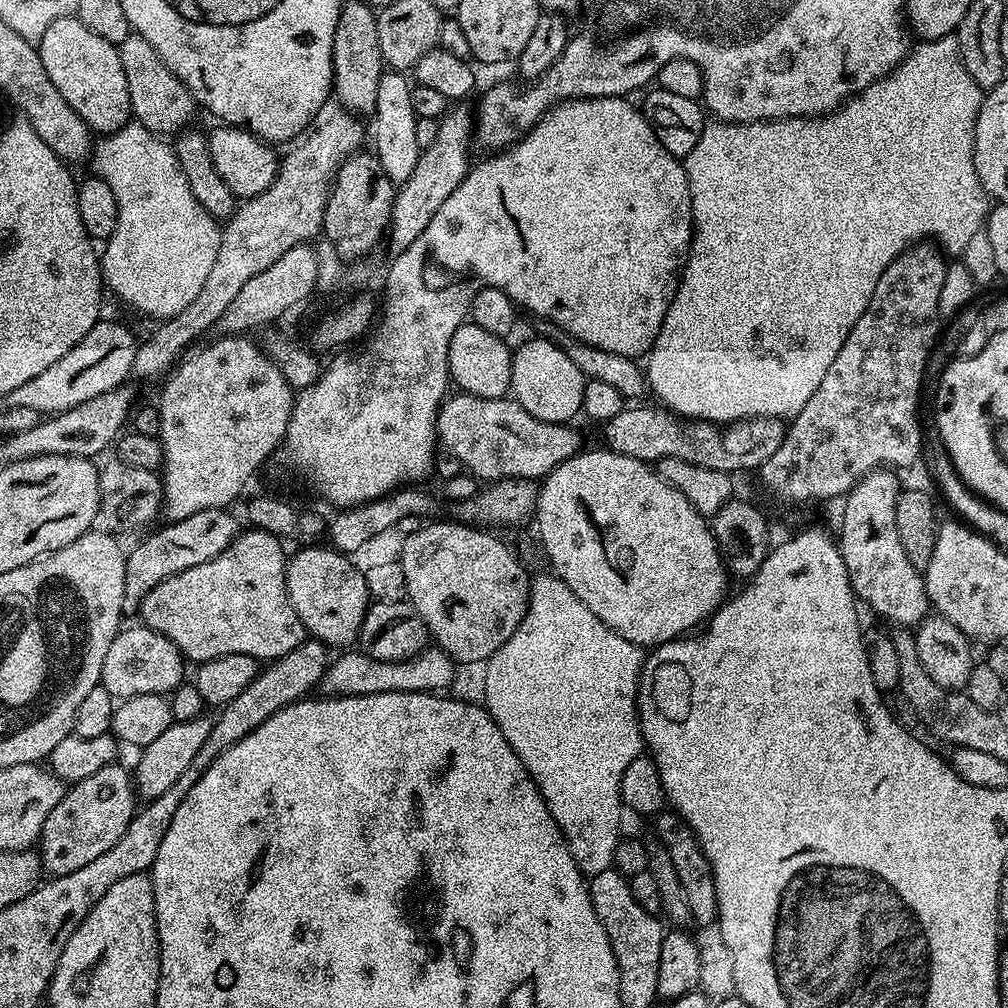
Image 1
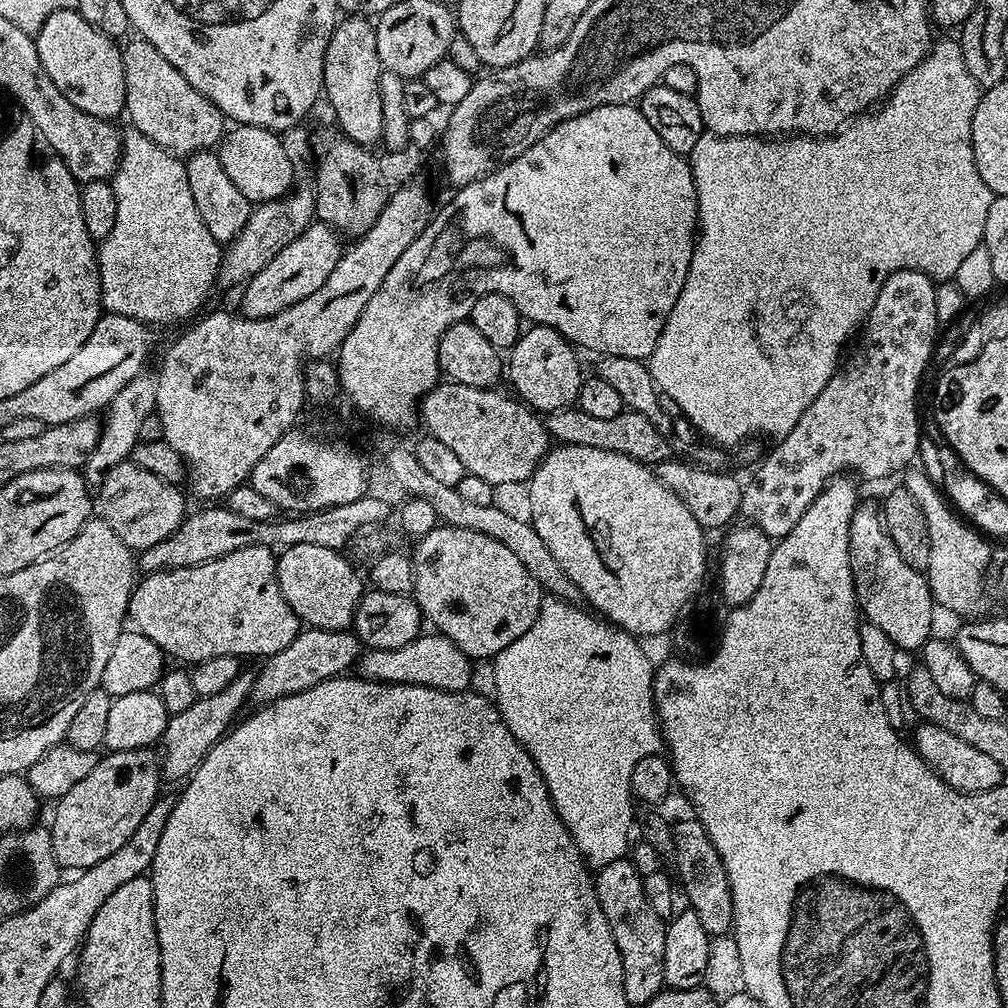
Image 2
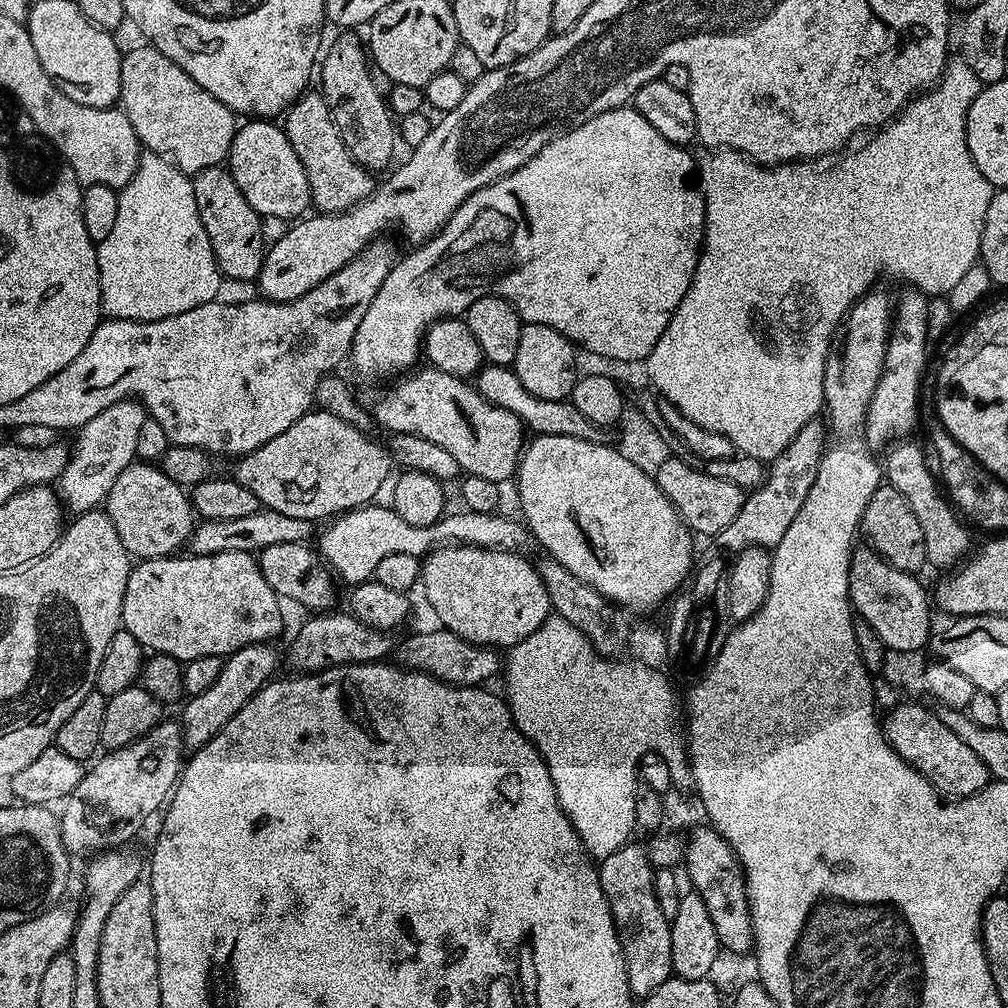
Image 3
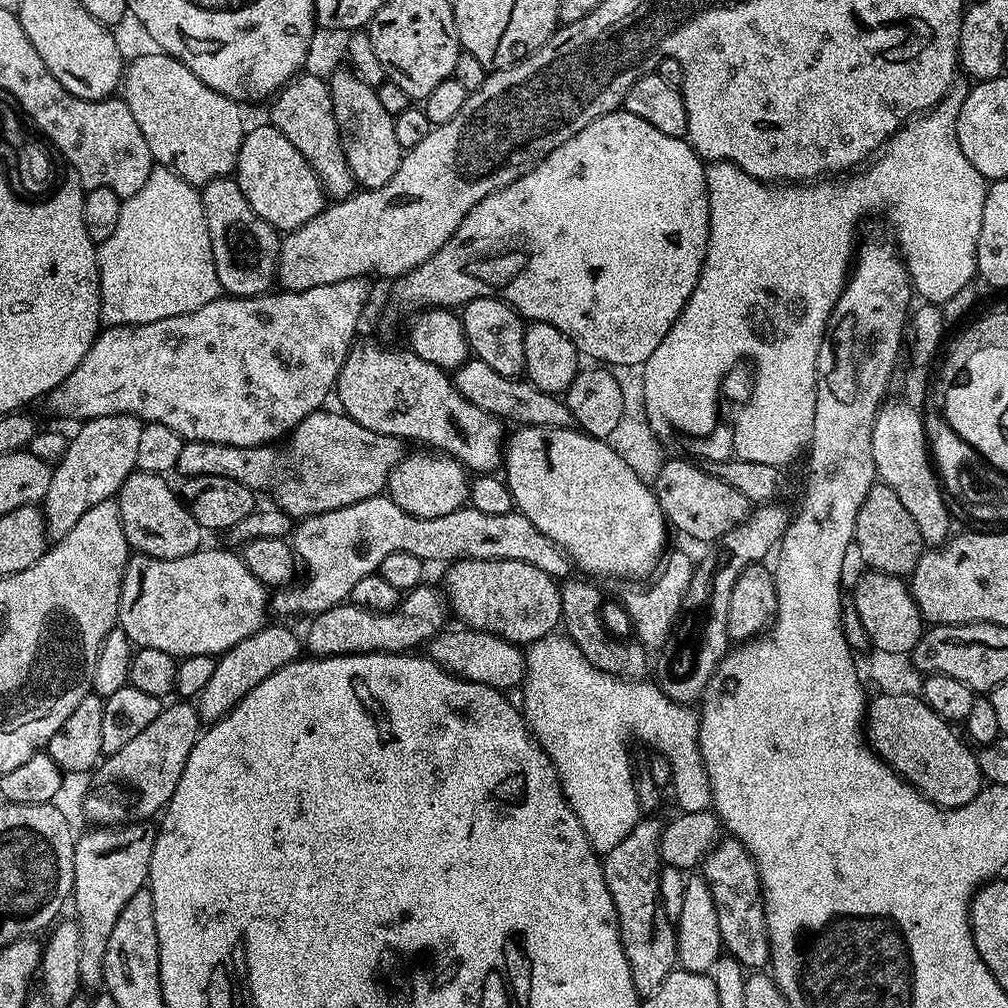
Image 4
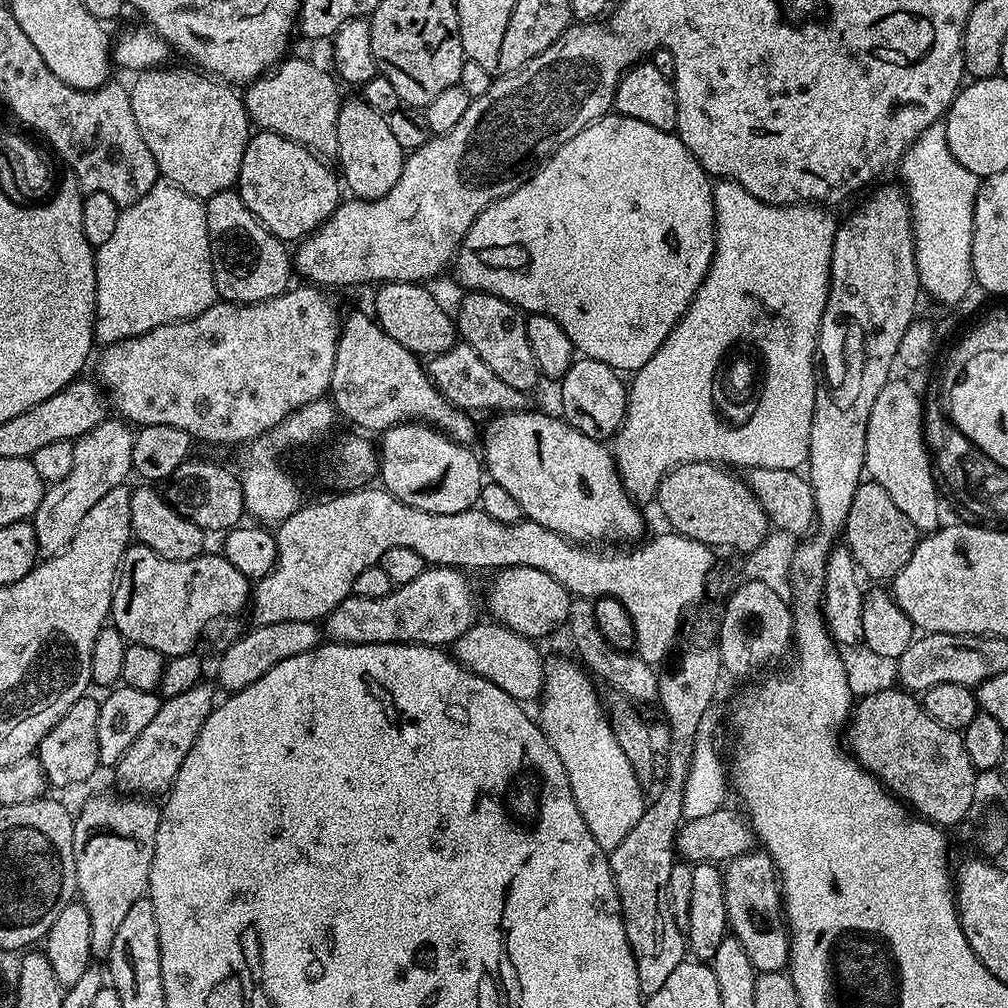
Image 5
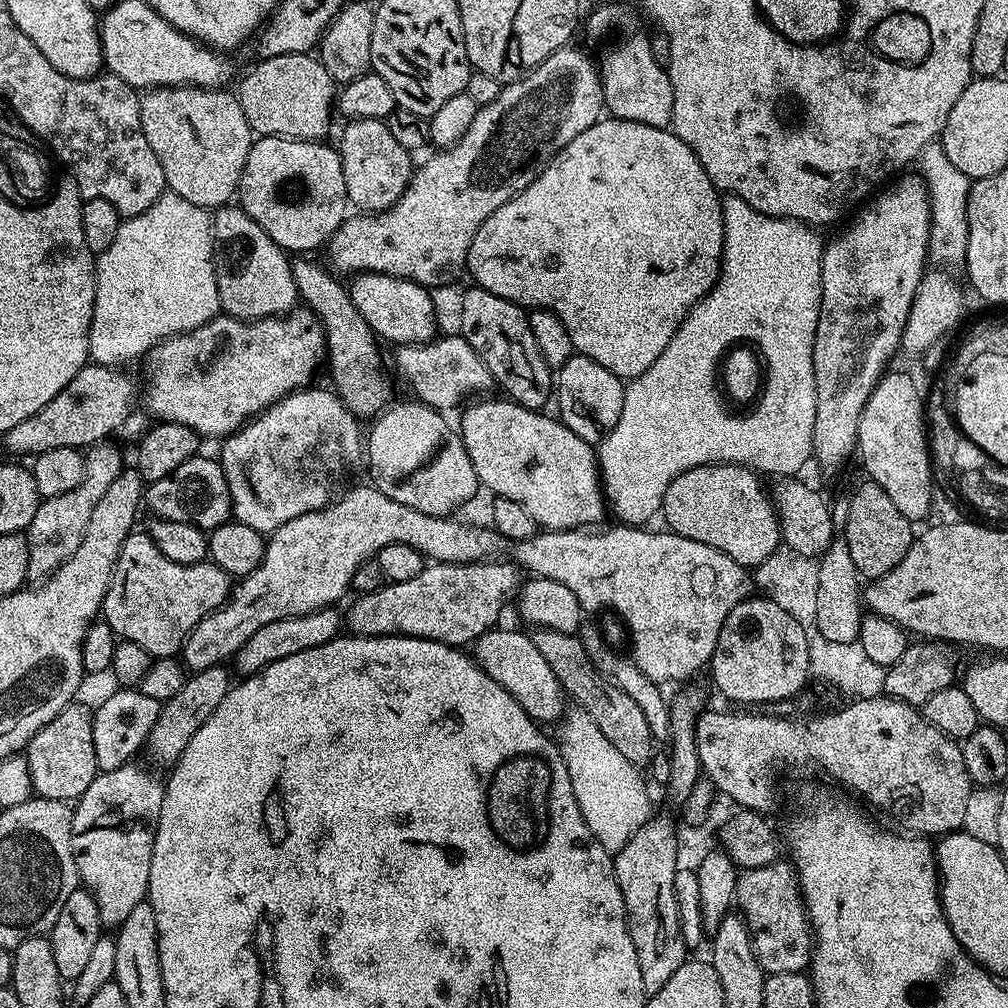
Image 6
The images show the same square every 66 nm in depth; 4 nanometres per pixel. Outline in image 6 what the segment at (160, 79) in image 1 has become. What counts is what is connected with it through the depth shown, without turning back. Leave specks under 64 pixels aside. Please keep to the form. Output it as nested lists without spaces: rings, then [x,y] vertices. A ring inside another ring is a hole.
[[[154,88],[143,93],[140,102],[140,117],[150,150],[158,154],[162,162],[162,174],[167,191],[194,202],[194,206],[205,210],[225,207],[228,200],[237,195],[242,170],[252,149],[254,133],[248,124],[239,99],[228,90],[215,88]]]

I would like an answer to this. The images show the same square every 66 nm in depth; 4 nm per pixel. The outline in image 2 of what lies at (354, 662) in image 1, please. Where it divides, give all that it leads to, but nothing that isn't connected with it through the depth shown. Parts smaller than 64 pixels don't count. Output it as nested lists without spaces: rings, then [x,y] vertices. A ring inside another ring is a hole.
[[[421,634],[414,642],[406,642],[406,646],[398,646],[398,650],[361,651],[354,665],[355,675],[361,680],[377,680],[380,684],[409,684],[410,686],[426,686],[434,690],[447,692],[467,692],[472,680],[473,661],[468,659],[450,638],[439,634]]]

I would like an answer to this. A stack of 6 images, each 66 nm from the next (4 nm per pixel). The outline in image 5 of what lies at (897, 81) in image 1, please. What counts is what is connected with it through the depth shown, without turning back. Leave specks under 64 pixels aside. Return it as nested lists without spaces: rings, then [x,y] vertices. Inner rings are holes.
[[[937,122],[904,152],[898,165],[899,179],[912,205],[912,237],[920,287],[942,304],[960,304],[974,288],[972,239],[974,202],[982,183],[950,154],[943,123]],[[723,178],[715,181],[712,189],[714,214],[716,215],[716,249],[708,267],[702,286],[694,294],[690,306],[684,316],[670,330],[666,342],[658,346],[654,358],[646,362],[630,380],[628,388],[628,409],[620,431],[614,437],[614,459],[620,480],[629,496],[637,502],[651,501],[660,487],[660,479],[671,468],[690,462],[719,462],[724,466],[737,464],[741,470],[770,466],[770,470],[800,470],[808,463],[810,450],[810,426],[814,418],[816,405],[816,385],[818,383],[818,357],[816,355],[816,339],[820,333],[822,314],[826,310],[826,298],[830,286],[830,262],[832,247],[838,227],[837,217],[832,217],[827,207],[814,204],[767,204],[754,194],[750,194],[738,182]]]

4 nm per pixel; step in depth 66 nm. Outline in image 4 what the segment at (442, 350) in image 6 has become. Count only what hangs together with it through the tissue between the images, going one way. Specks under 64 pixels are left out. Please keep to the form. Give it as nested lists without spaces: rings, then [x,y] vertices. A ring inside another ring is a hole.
[[[469,358],[455,369],[454,383],[467,402],[474,402],[478,410],[499,416],[501,421],[513,420],[513,425],[542,426],[543,428],[571,428],[574,421],[567,403],[559,395],[538,390],[527,378],[503,376],[498,370],[486,366],[486,362]]]

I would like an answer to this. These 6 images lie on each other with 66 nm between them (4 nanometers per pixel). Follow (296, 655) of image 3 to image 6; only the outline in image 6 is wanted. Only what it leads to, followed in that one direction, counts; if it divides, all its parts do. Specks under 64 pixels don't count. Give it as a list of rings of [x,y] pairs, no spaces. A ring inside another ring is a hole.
[[[481,558],[472,562],[432,562],[418,572],[417,577],[402,583],[387,583],[376,592],[363,593],[350,608],[349,628],[361,636],[412,636],[442,641],[452,647],[463,647],[475,642],[479,636],[493,627],[500,616],[504,603],[515,597],[521,583],[521,569],[515,563],[503,564],[500,560]]]

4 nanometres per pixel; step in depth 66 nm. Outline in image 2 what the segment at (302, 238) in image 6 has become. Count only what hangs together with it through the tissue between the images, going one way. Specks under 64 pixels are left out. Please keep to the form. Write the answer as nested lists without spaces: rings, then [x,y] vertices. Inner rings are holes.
[[[236,124],[229,127],[218,145],[218,155],[222,170],[230,177],[230,182],[246,194],[253,205],[264,204],[268,200],[278,200],[288,195],[293,187],[292,160],[284,149],[284,144],[277,133],[268,128],[259,128],[249,124]]]

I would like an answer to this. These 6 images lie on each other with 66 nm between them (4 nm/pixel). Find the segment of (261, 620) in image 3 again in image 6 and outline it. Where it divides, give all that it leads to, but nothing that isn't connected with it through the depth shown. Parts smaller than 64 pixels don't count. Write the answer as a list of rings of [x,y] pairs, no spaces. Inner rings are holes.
[[[133,530],[125,538],[122,550],[116,559],[112,581],[104,595],[102,620],[112,627],[117,637],[138,642],[138,646],[142,646],[142,650],[146,650],[153,658],[176,656],[183,649],[184,639],[192,632],[192,628],[198,626],[202,618],[216,611],[228,599],[233,587],[233,577],[223,572],[218,565],[211,562],[202,564],[174,562],[160,552],[147,531]]]

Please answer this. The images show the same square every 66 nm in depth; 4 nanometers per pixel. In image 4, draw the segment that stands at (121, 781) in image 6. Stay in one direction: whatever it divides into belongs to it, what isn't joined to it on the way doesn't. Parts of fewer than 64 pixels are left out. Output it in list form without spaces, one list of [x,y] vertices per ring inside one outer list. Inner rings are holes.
[[[133,822],[115,826],[92,826],[89,832],[79,833],[74,850],[74,882],[72,883],[71,907],[76,907],[74,919],[80,931],[81,960],[78,964],[81,989],[104,988],[104,963],[106,962],[106,946],[110,943],[110,933],[114,930],[114,922],[118,922],[118,914],[122,914],[122,906],[138,894],[138,890],[148,882],[150,858],[154,854],[154,842],[157,829],[151,828],[148,822]]]

